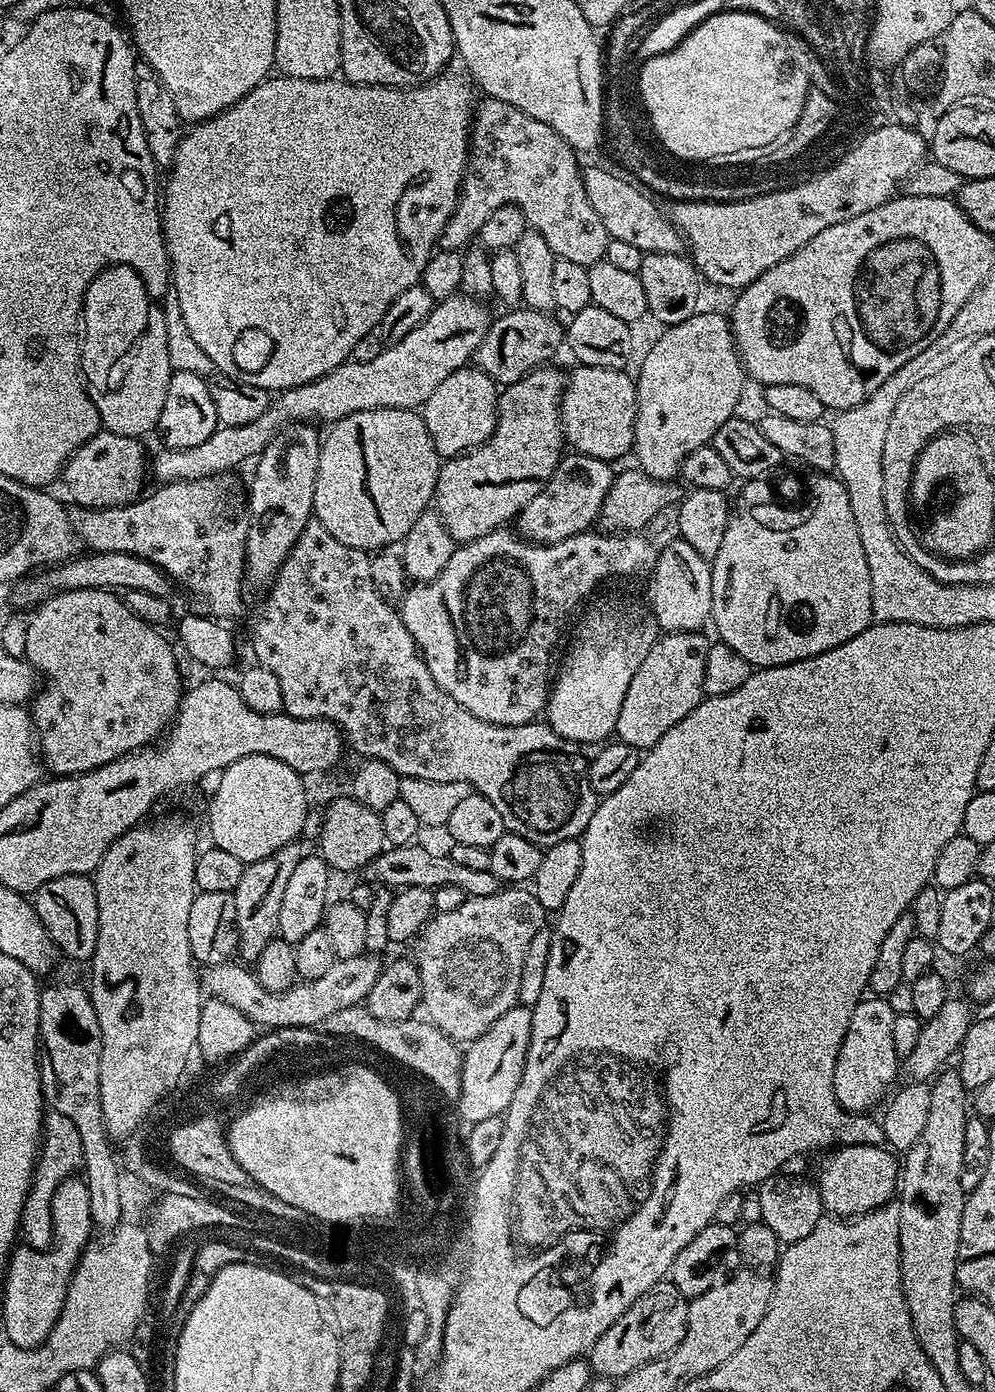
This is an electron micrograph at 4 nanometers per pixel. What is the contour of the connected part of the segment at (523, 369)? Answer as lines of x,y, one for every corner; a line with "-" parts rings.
527,306
505,312
508,313
493,319
472,357
475,367
502,386
518,382
528,372
553,361
550,359
563,347
566,336
563,323
560,324
551,313
535,311

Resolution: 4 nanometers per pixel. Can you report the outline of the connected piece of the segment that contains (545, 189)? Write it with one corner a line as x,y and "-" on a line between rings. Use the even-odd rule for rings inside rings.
491,98
481,101
474,112
480,128
470,133
472,144
478,144
478,164
484,164
484,208
482,212
472,206
458,210
458,216
446,222
439,247
456,252
467,249
498,206
513,204
522,210
529,229
547,237
557,260
591,266
605,259
610,237
606,226
602,226
602,218
598,218
594,206
590,206
590,198
586,198
584,173
582,164
576,161
576,149
546,126
546,122
530,118
530,114
510,106
510,102

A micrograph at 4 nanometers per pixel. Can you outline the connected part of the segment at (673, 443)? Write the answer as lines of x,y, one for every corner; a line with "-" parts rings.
697,310
690,318
686,318
686,322
678,322
677,324
665,327
664,332
652,344
652,349
644,356
644,361
640,364
640,376
635,377
636,381
636,429
634,430
634,457
635,463
641,472
650,474
650,478
658,478
659,480
675,481
680,474
680,467
686,458
686,454
690,454
690,450
698,450
698,446
703,444
711,444
712,435
718,430
718,426
722,426
728,419
735,417
738,410
736,407
740,404
740,395
744,392
744,380
746,381
746,373
743,363
740,359
740,353
736,351
736,338
732,335
732,325
729,317
724,316
720,312
704,312
705,310

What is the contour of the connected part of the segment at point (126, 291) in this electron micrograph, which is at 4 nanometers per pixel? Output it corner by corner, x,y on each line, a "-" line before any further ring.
126,264
106,268
96,275
94,282
90,282
84,295
80,342
80,370
89,389
107,389
118,369
129,359
140,335
146,330
150,303
148,295
150,289
144,283
144,277

